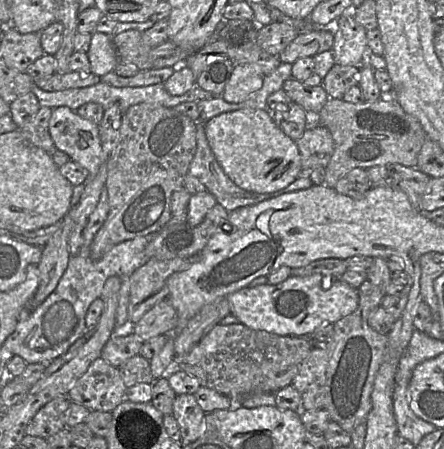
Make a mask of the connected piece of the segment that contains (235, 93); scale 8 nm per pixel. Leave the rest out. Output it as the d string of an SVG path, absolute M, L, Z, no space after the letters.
M234 64L233 72L222 94L223 99L230 103L248 100L261 89L264 77L265 75L256 64Z

